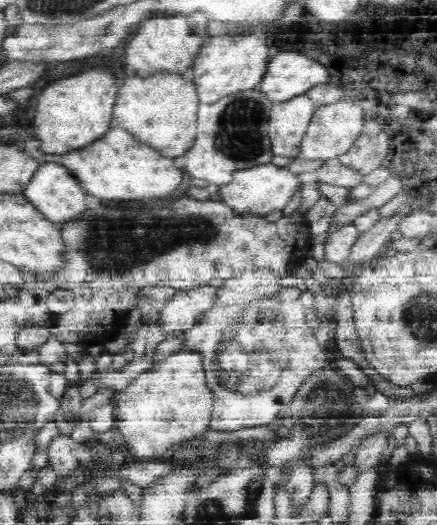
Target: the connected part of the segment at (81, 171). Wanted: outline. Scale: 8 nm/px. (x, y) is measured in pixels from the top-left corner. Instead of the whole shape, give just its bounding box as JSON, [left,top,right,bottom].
[39,127,185,201]

